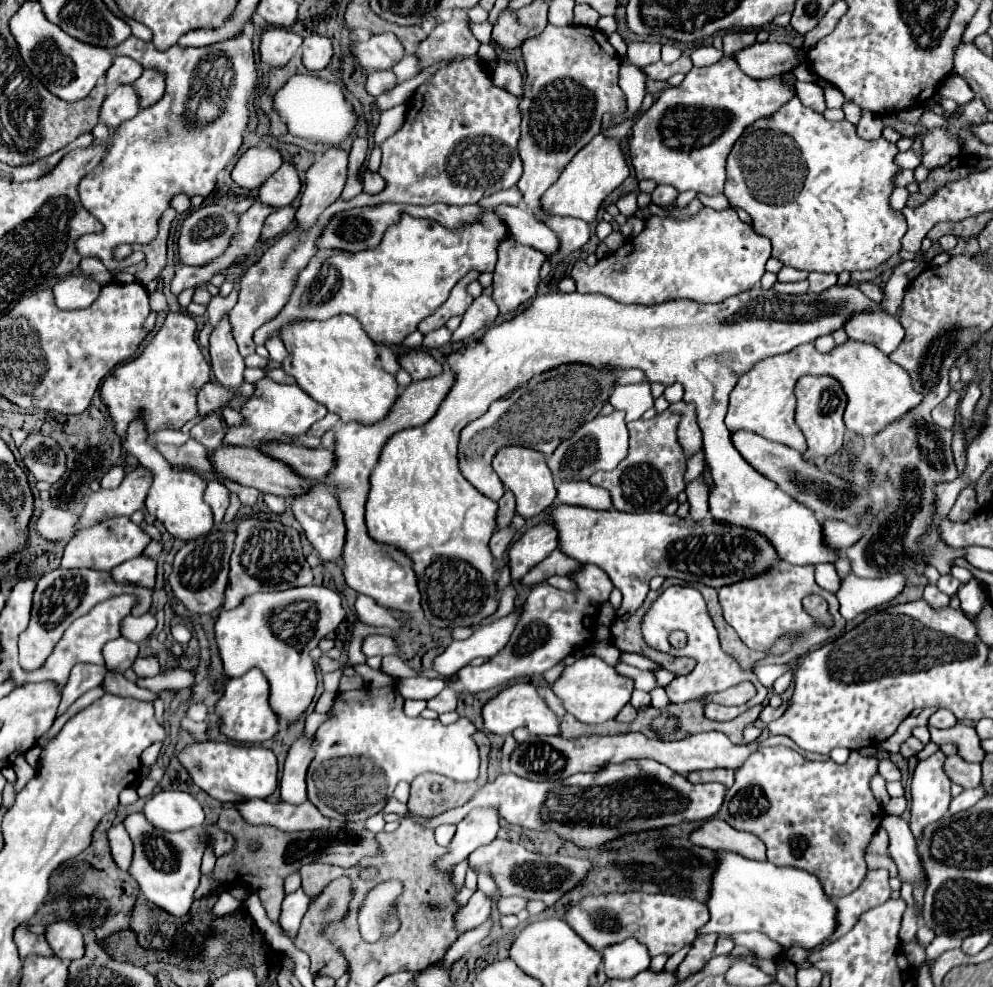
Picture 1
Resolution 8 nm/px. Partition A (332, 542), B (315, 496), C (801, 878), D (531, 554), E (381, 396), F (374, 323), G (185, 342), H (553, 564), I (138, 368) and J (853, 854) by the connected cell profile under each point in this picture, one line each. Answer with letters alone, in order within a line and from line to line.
A B
C
D
E
F
G I
H
J

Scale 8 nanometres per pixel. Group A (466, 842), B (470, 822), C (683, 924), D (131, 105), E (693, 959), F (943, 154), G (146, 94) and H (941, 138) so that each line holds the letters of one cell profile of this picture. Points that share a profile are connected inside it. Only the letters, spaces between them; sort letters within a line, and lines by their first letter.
A B
C
D
E
F H
G

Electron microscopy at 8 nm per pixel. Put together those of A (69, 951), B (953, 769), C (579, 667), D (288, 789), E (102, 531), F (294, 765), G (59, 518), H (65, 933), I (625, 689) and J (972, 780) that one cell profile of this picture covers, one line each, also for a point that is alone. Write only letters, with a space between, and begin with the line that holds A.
A H
B J
C I
D F
E
G

